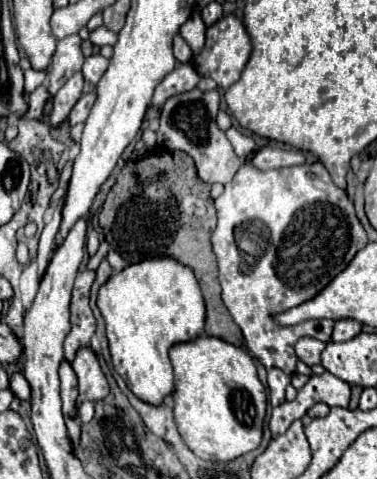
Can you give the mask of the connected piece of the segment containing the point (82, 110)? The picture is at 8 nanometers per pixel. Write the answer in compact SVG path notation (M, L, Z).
M85 93L85 95L75 103L75 107L73 107L71 113L69 113L69 125L71 125L71 127L77 125L77 123L83 123L83 121L87 119L93 101L95 101L95 93Z

